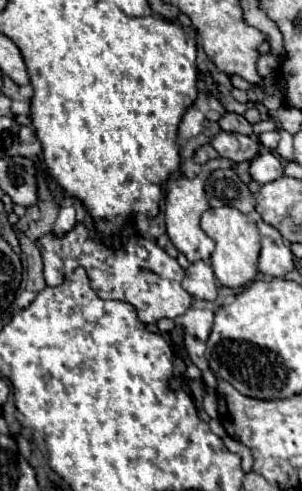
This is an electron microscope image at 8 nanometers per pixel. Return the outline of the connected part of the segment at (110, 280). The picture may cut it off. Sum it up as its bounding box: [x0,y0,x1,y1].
[38,225,192,325]

